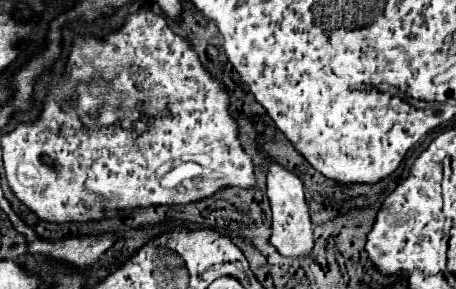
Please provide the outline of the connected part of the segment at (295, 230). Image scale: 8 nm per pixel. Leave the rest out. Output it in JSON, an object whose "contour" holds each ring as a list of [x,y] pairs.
{"contour":[[[273,163],[269,165],[267,173],[267,197],[271,203],[273,213],[273,235],[271,245],[283,255],[283,257],[307,257],[313,251],[313,223],[309,217],[309,207],[303,195],[303,183],[297,175],[283,169],[281,165]]]}

